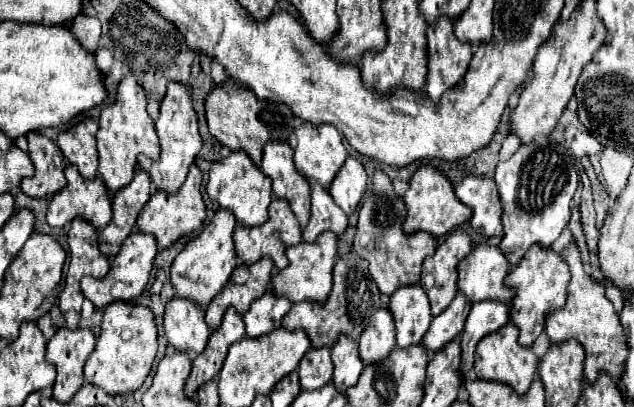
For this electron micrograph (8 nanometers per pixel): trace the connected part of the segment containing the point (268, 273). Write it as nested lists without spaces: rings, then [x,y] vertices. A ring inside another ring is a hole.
[[[260,259],[252,265],[240,265],[230,275],[226,287],[210,301],[206,309],[206,323],[210,329],[220,327],[222,315],[228,307],[234,307],[240,315],[244,315],[252,301],[262,297],[272,279],[272,259]]]

